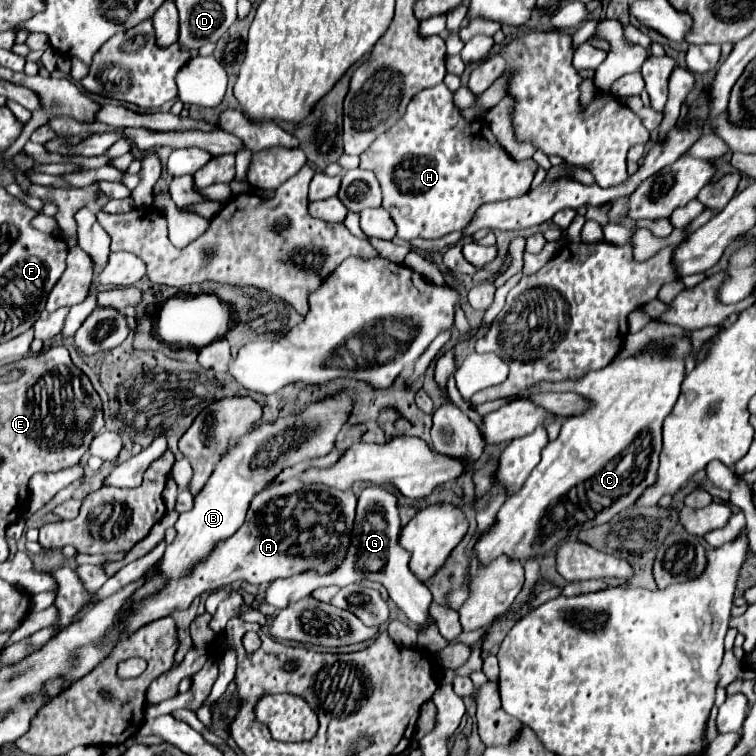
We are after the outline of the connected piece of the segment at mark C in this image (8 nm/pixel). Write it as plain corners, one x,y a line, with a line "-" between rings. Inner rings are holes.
659,342
653,344
637,358
613,360
609,366
587,372
577,380
541,381
518,394
518,397
524,397
545,392
579,392
593,400
593,408
563,422
561,434
557,436
557,440
549,442
543,448
541,462
533,468
521,492
507,498
505,504
499,508
495,524
485,534
481,534
473,546
479,566
491,564
499,556
507,556
509,560
519,560
521,556
539,558
545,552
543,546
557,546
569,536
569,532
579,534
581,530
605,524
617,512
629,508
637,500
637,496
641,496
643,488
653,484
657,476
659,452
663,446
663,422
677,402
679,388
685,378
683,360
669,358
657,352
659,346

